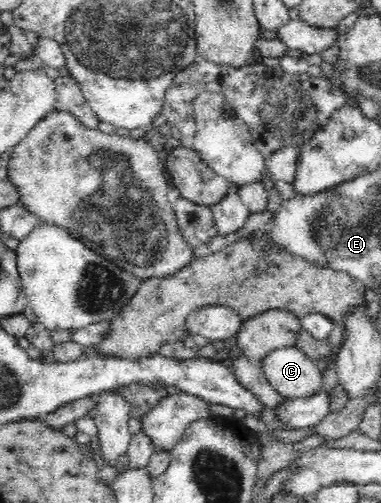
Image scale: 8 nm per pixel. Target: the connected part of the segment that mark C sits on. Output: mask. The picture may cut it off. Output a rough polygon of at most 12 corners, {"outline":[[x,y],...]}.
{"outline":[[297,346],[268,352],[262,369],[286,397],[319,392],[323,372]]}

